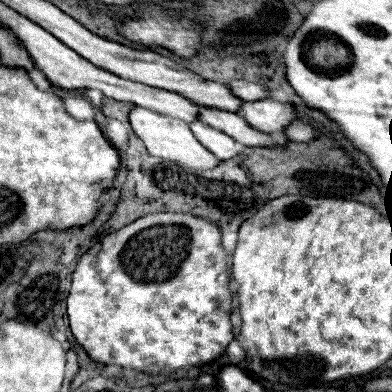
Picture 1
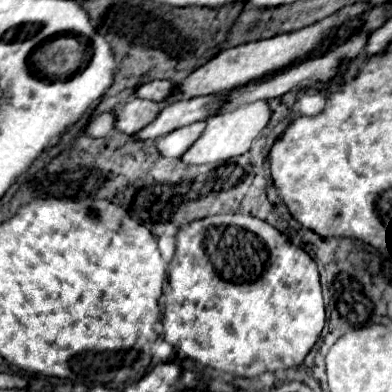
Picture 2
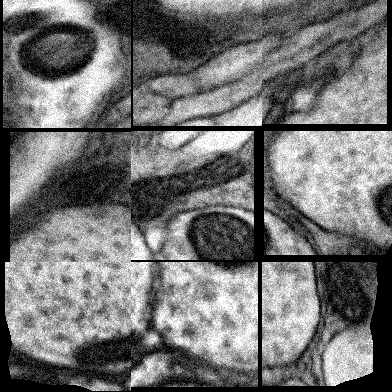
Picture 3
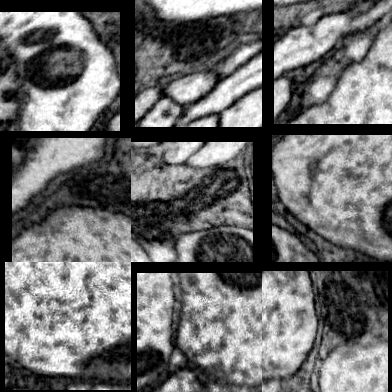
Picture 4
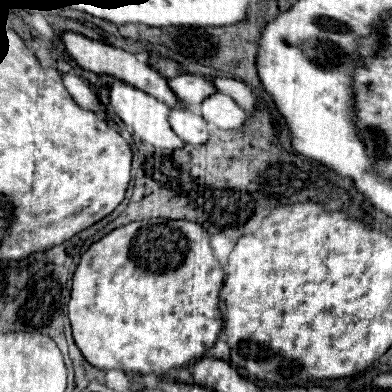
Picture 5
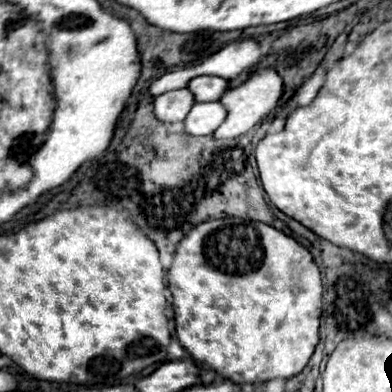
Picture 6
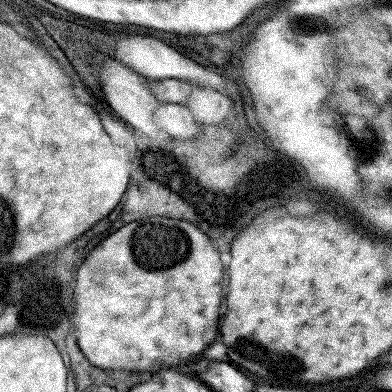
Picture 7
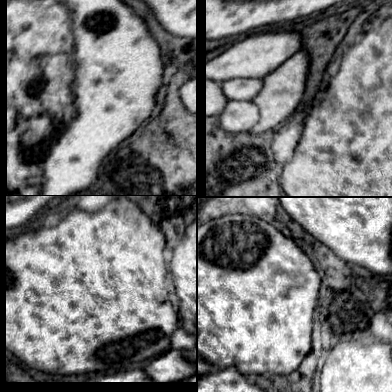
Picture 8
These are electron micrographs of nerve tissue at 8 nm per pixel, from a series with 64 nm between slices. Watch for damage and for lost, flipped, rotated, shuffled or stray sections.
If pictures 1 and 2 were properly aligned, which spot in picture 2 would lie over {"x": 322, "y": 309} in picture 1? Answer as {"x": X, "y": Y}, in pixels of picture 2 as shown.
{"x": 69, "y": 309}

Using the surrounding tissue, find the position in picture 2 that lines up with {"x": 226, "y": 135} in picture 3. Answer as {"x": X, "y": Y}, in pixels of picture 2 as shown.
{"x": 233, "y": 134}

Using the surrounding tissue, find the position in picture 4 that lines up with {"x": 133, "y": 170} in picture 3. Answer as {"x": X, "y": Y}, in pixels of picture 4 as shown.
{"x": 131, "y": 189}

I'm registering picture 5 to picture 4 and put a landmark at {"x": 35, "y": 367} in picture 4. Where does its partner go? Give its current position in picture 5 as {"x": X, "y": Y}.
{"x": 356, "y": 368}

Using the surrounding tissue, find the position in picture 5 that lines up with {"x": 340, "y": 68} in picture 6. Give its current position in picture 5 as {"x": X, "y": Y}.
{"x": 50, "y": 68}

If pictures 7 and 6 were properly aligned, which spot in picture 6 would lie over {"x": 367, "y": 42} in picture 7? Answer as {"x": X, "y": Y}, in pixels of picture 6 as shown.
{"x": 26, "y": 39}

